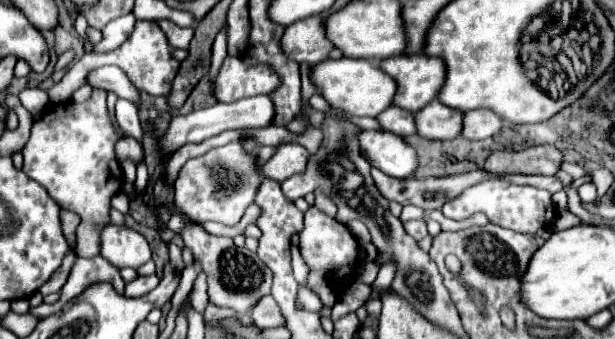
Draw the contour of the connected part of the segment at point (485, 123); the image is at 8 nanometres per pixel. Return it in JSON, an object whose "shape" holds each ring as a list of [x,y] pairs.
{"shape":[[[468,110],[464,112],[460,136],[466,140],[484,140],[500,132],[502,120],[490,110]]]}

